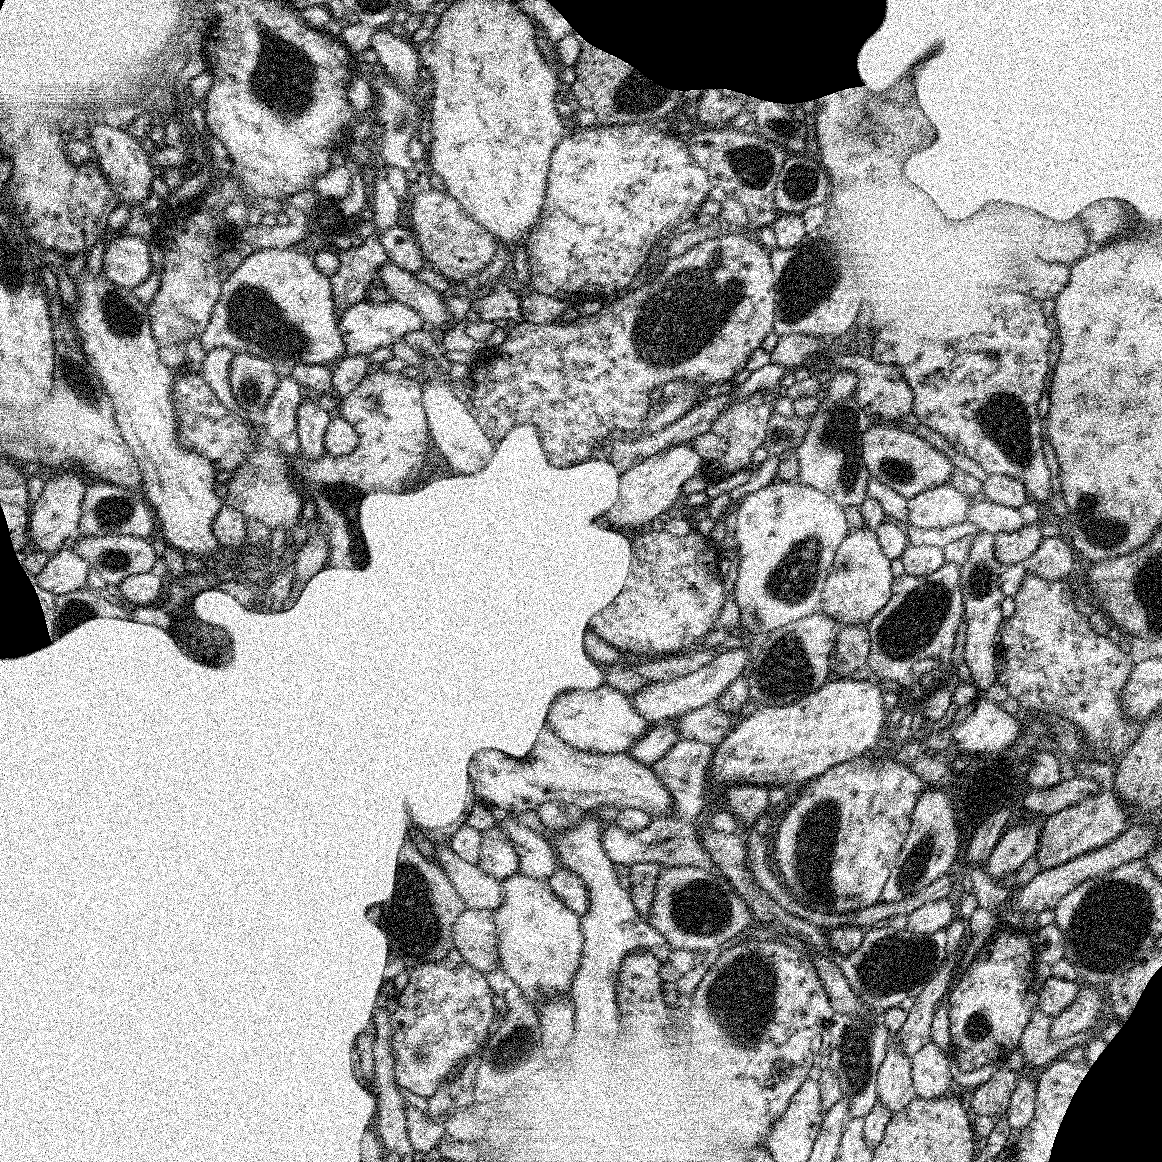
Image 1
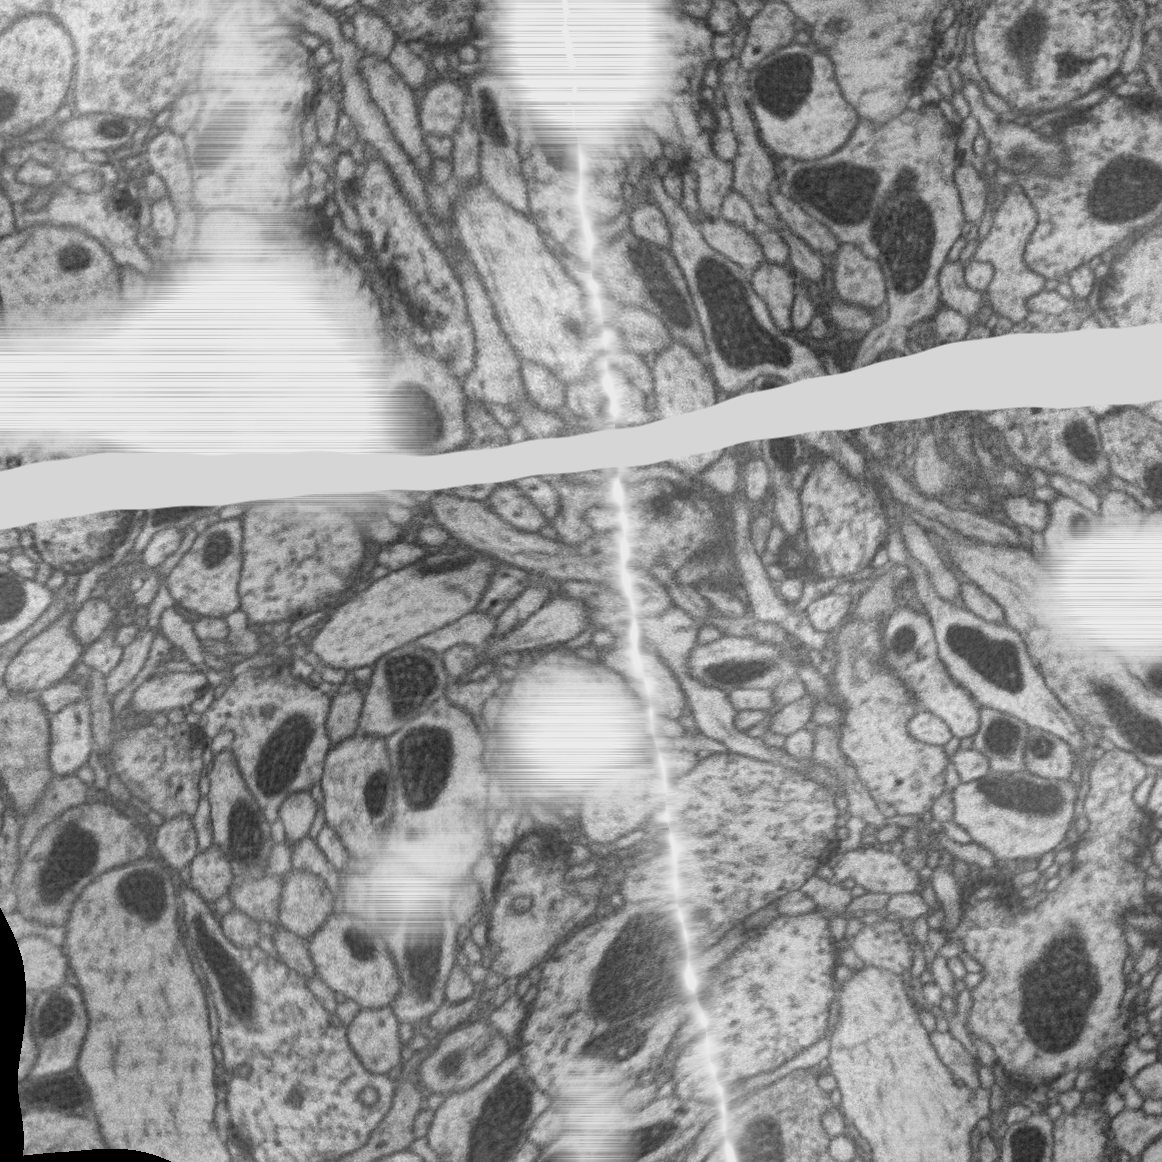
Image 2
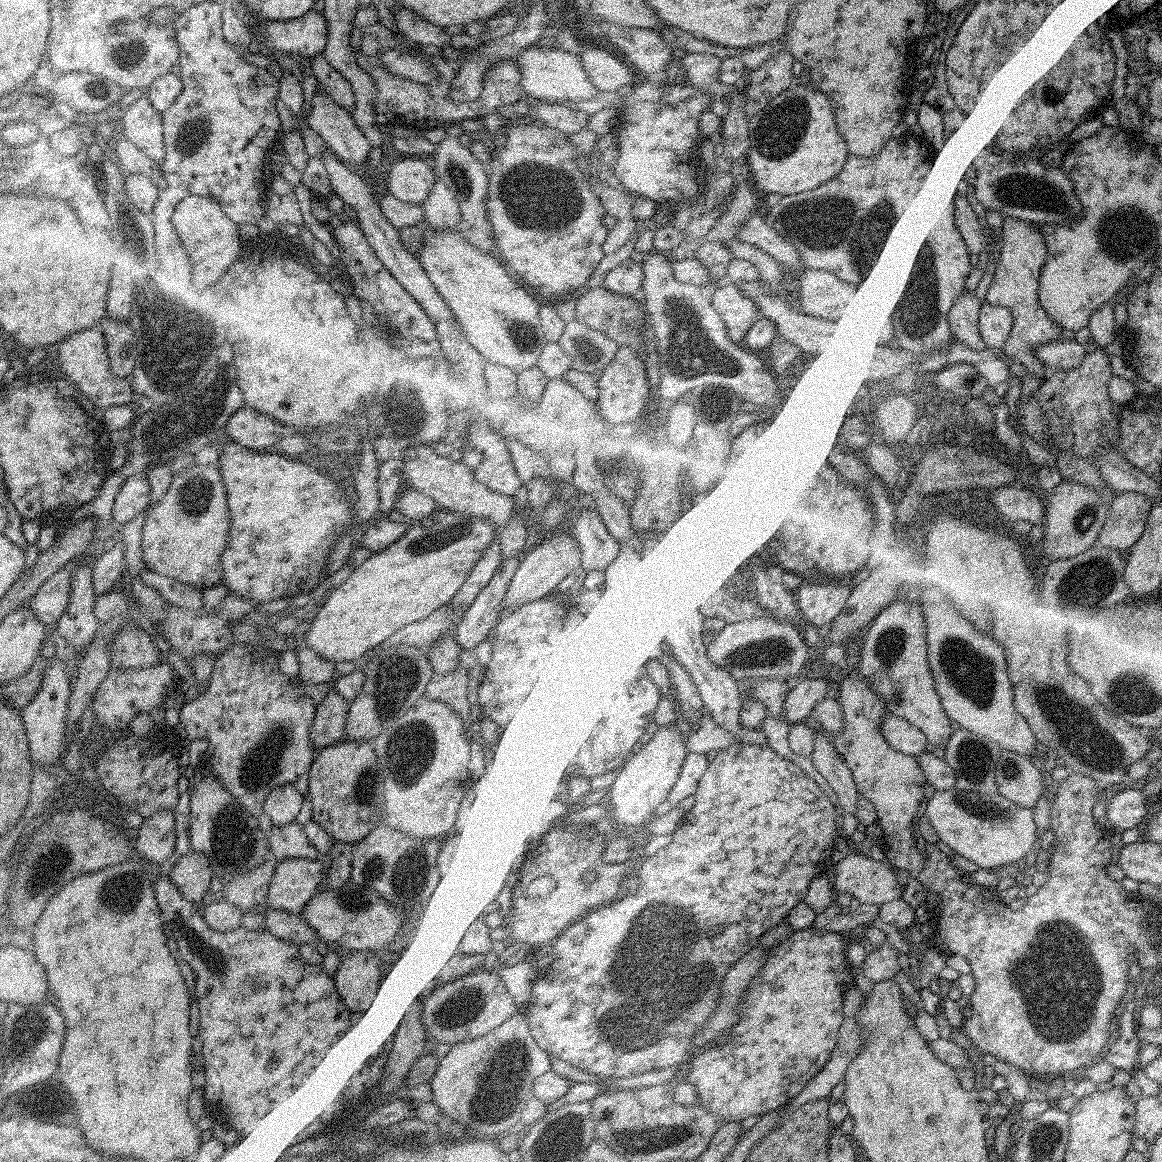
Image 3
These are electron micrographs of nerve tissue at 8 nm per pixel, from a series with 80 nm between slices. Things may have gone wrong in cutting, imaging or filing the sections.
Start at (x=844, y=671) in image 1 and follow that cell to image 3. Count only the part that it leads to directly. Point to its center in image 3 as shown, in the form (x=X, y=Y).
(x=329, y=726)

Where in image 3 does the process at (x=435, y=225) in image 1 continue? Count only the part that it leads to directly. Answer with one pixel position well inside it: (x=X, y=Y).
(x=883, y=963)

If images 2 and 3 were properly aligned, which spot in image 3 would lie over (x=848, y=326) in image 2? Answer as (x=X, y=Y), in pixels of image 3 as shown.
(x=816, y=345)

